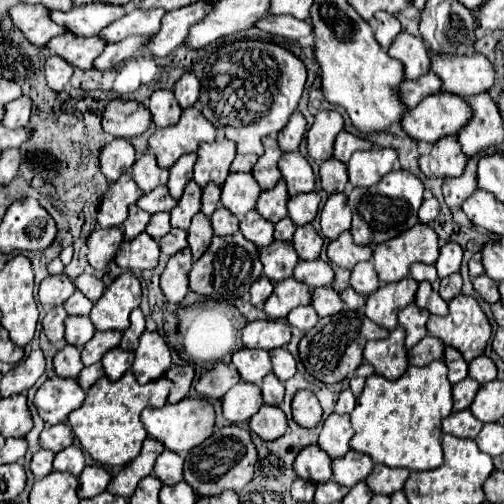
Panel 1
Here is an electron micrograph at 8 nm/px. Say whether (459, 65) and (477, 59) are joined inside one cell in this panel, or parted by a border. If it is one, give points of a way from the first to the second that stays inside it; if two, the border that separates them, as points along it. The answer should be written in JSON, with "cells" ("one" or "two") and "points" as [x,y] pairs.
{"cells":"one","points":[[466,61]]}

